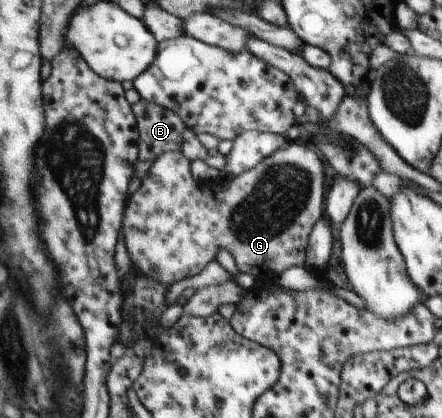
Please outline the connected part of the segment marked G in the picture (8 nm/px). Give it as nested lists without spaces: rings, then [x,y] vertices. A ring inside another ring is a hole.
[[[294,142],[223,184],[194,182],[190,160],[181,150],[166,152],[153,161],[138,190],[127,200],[122,220],[125,246],[132,264],[141,275],[167,287],[199,274],[211,260],[216,260],[219,250],[232,254],[240,272],[263,273],[265,269],[273,268],[280,274],[289,267],[303,267],[312,228],[325,214],[323,184],[323,160],[311,148]]]

